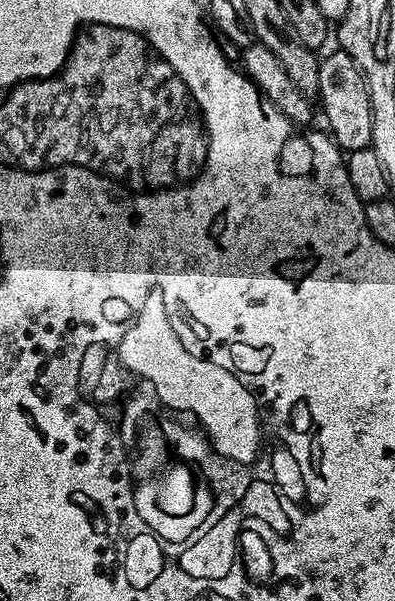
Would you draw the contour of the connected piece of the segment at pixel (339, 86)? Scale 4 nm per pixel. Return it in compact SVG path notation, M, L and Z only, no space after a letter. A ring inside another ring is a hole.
M334 50L319 61L319 91L317 100L323 103L323 112L327 115L326 127L336 144L344 153L361 150L371 144L373 134L373 114L371 113L371 95L367 89L367 80L357 61L342 50Z

